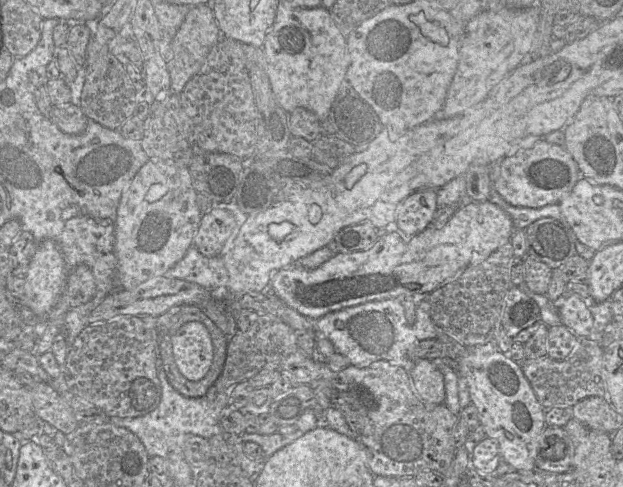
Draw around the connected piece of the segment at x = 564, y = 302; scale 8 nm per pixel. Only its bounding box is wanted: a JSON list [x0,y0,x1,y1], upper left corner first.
[554,295,593,337]

